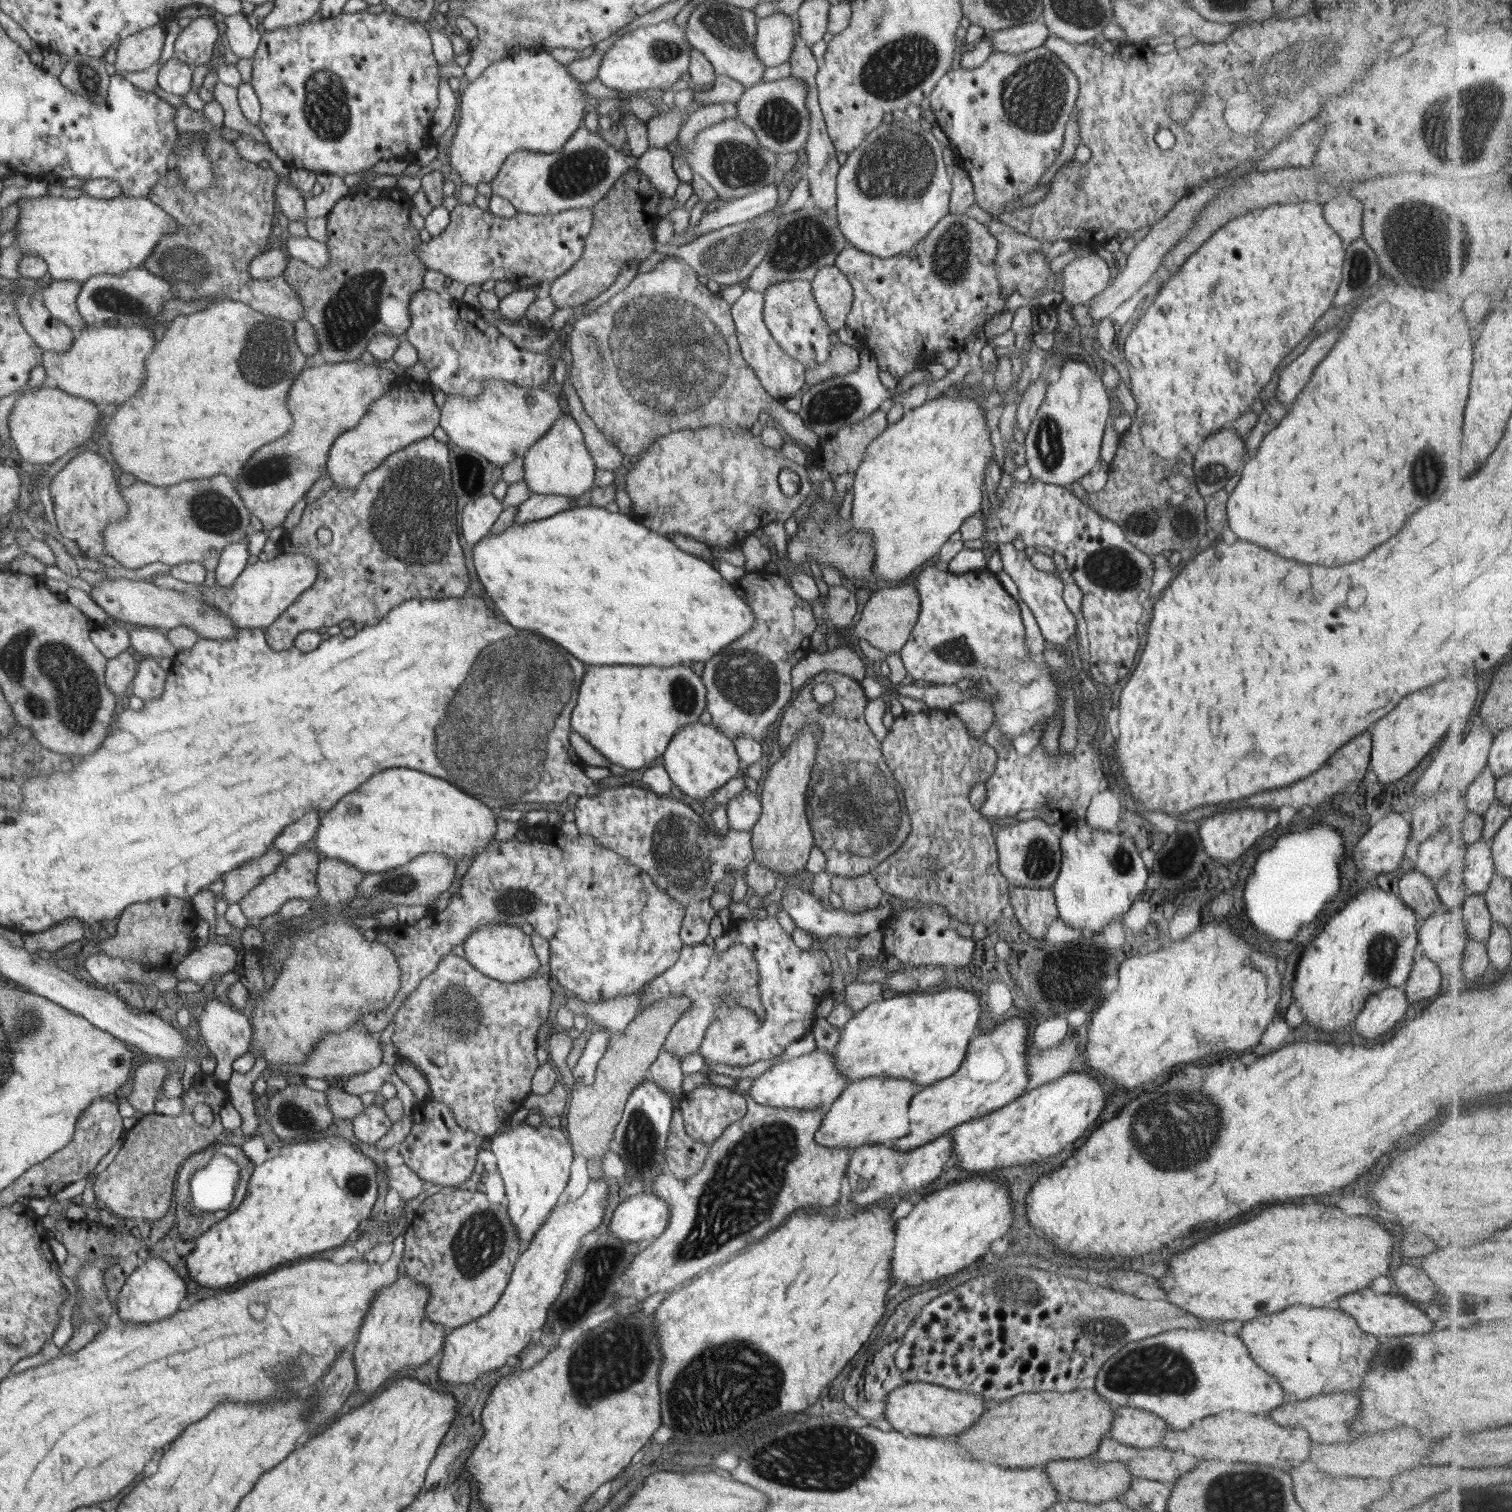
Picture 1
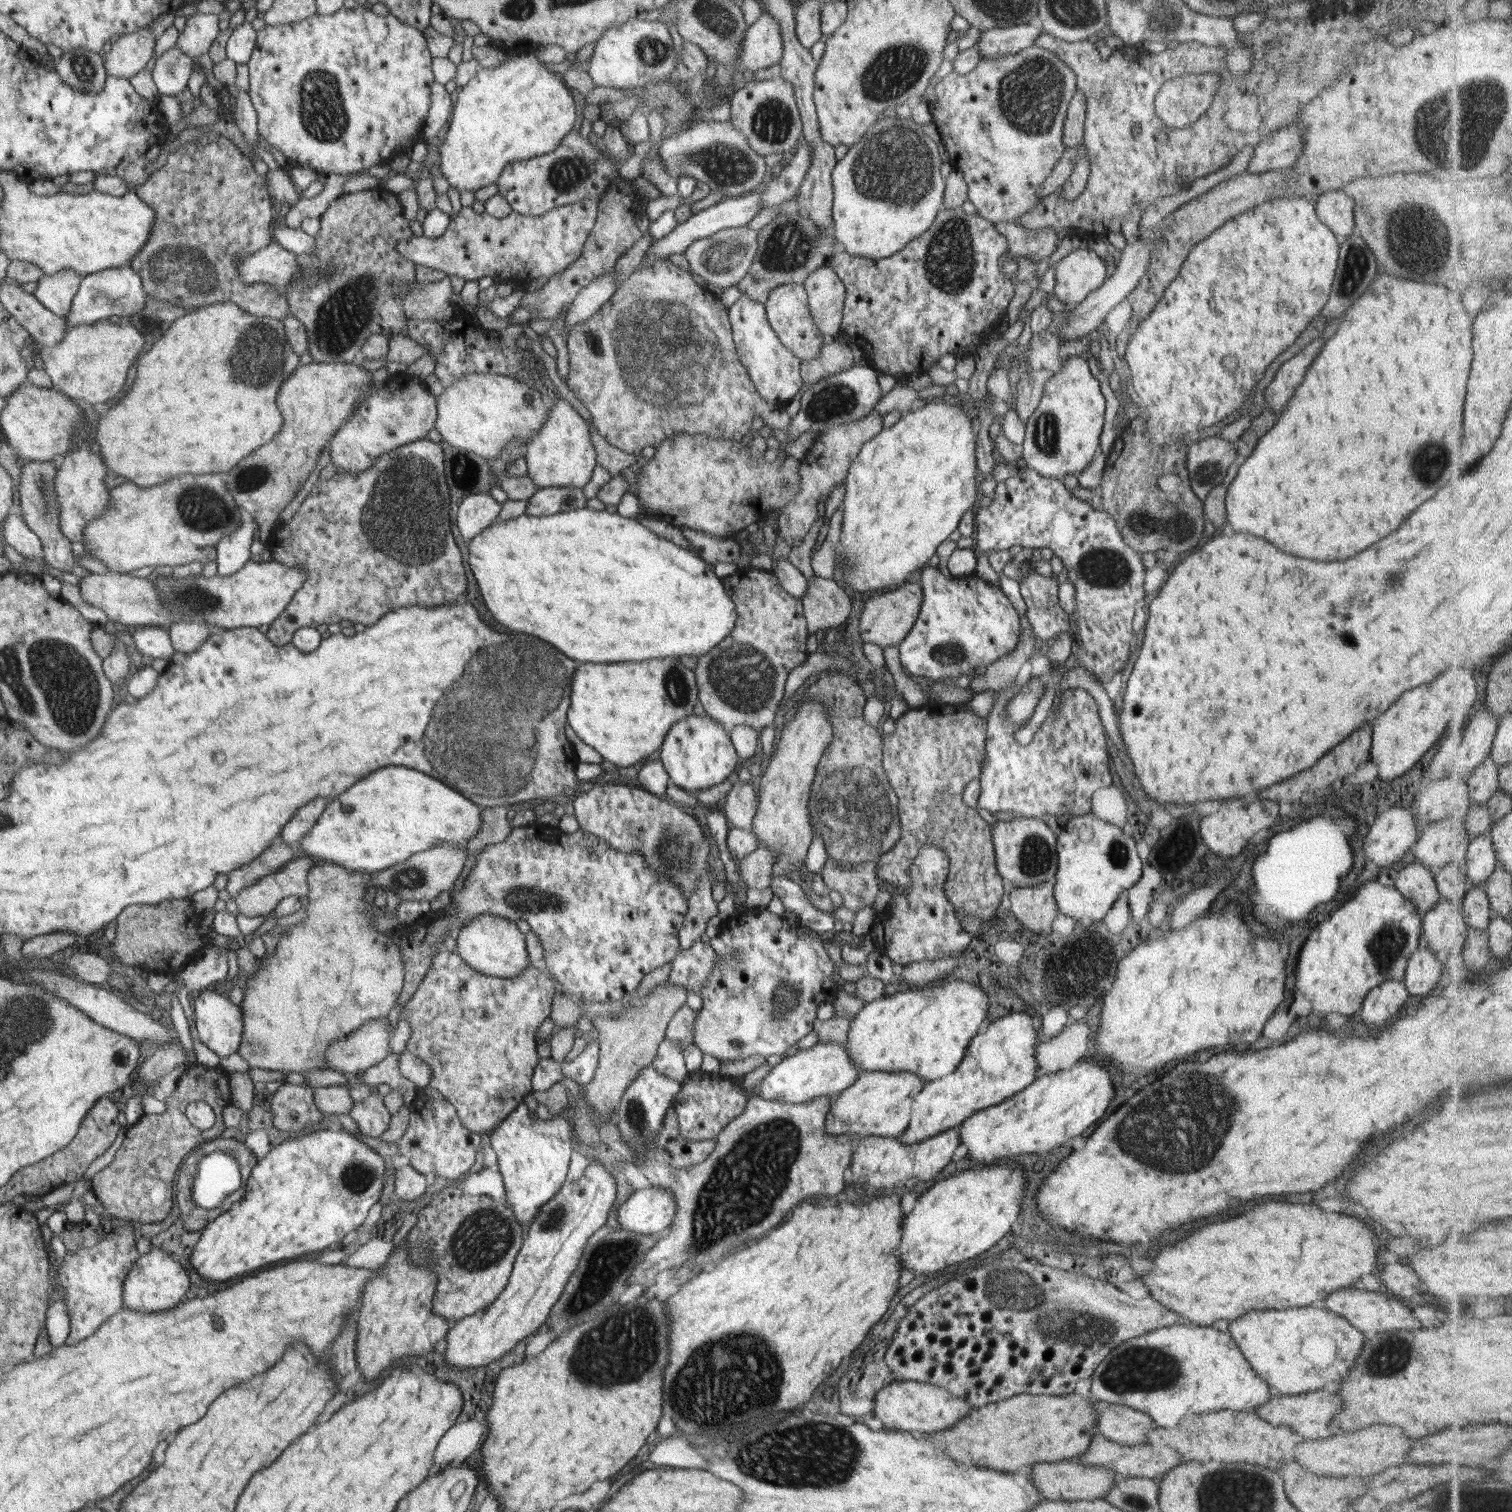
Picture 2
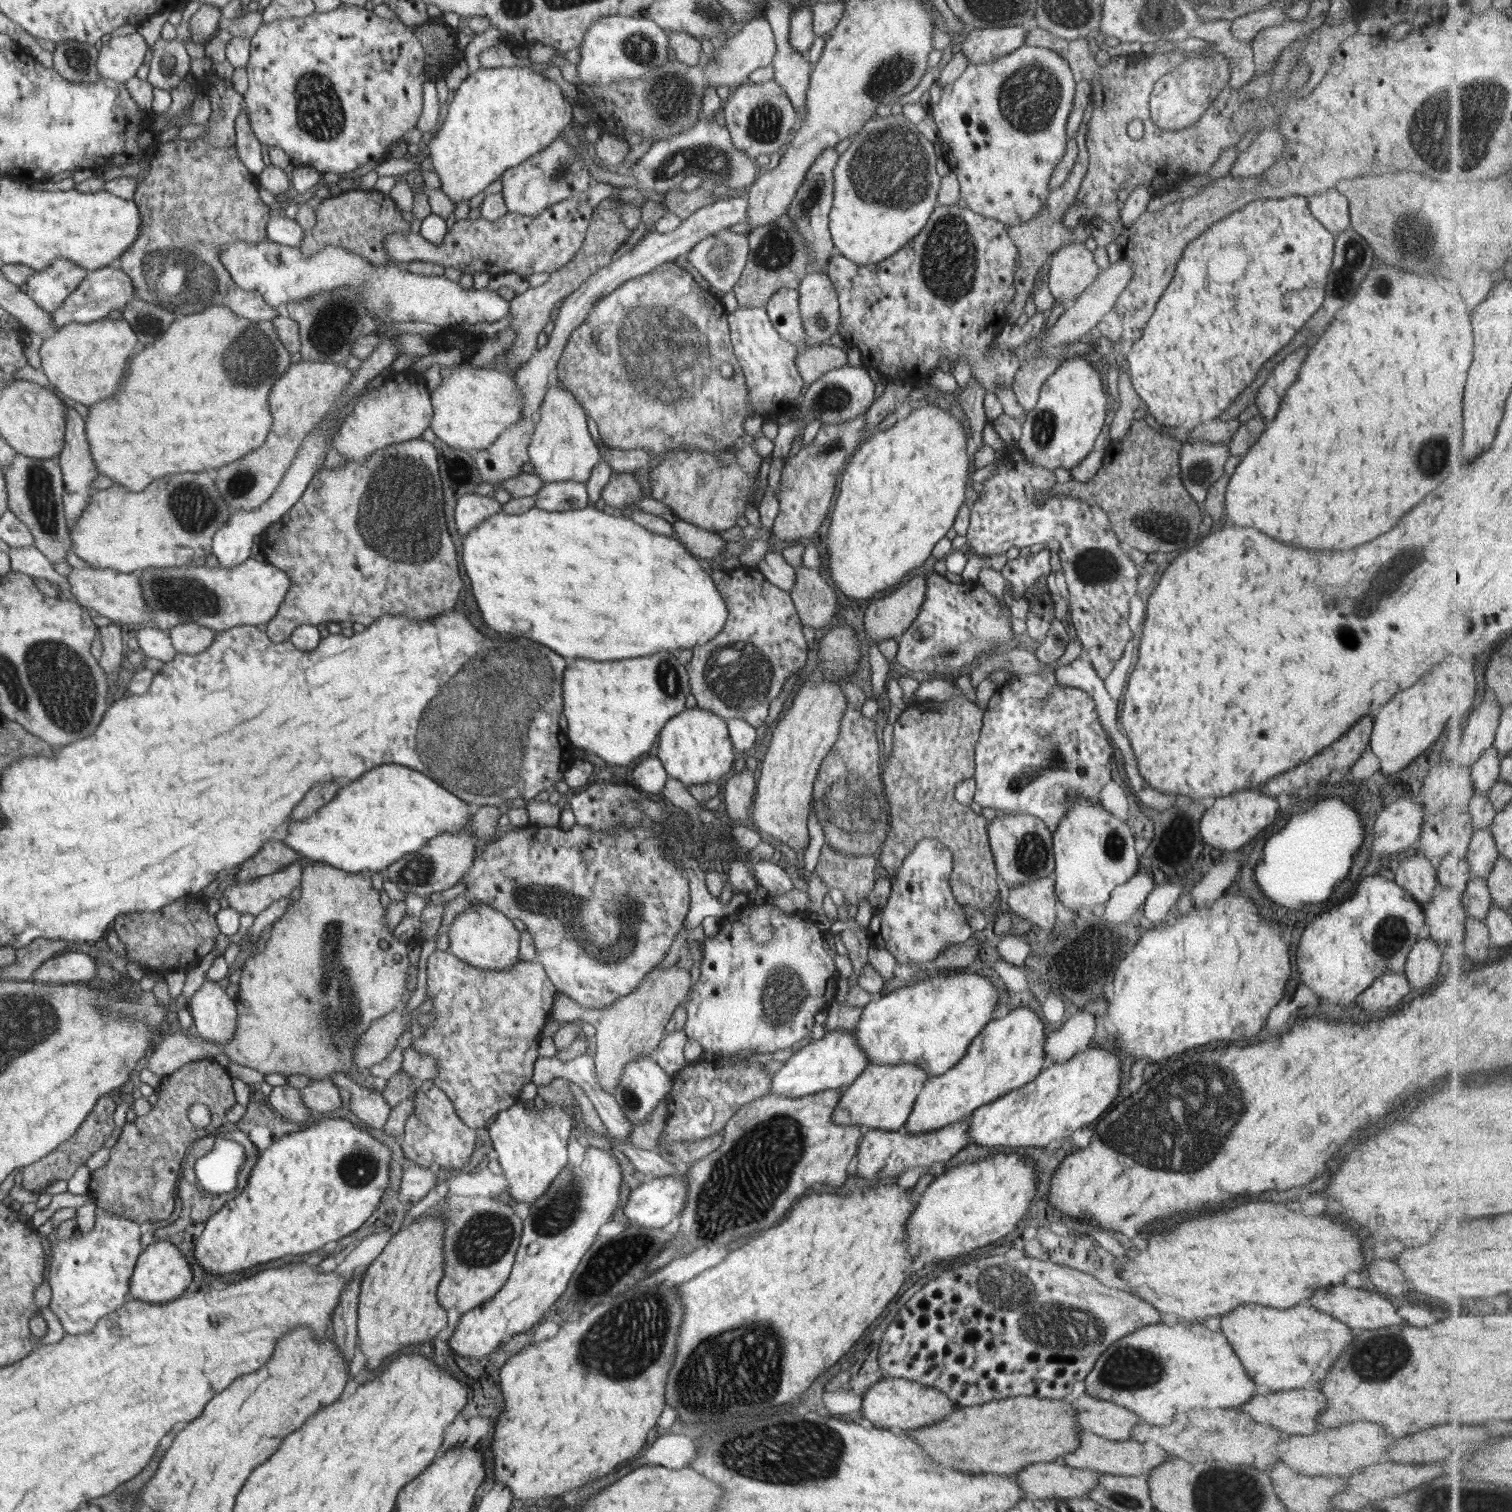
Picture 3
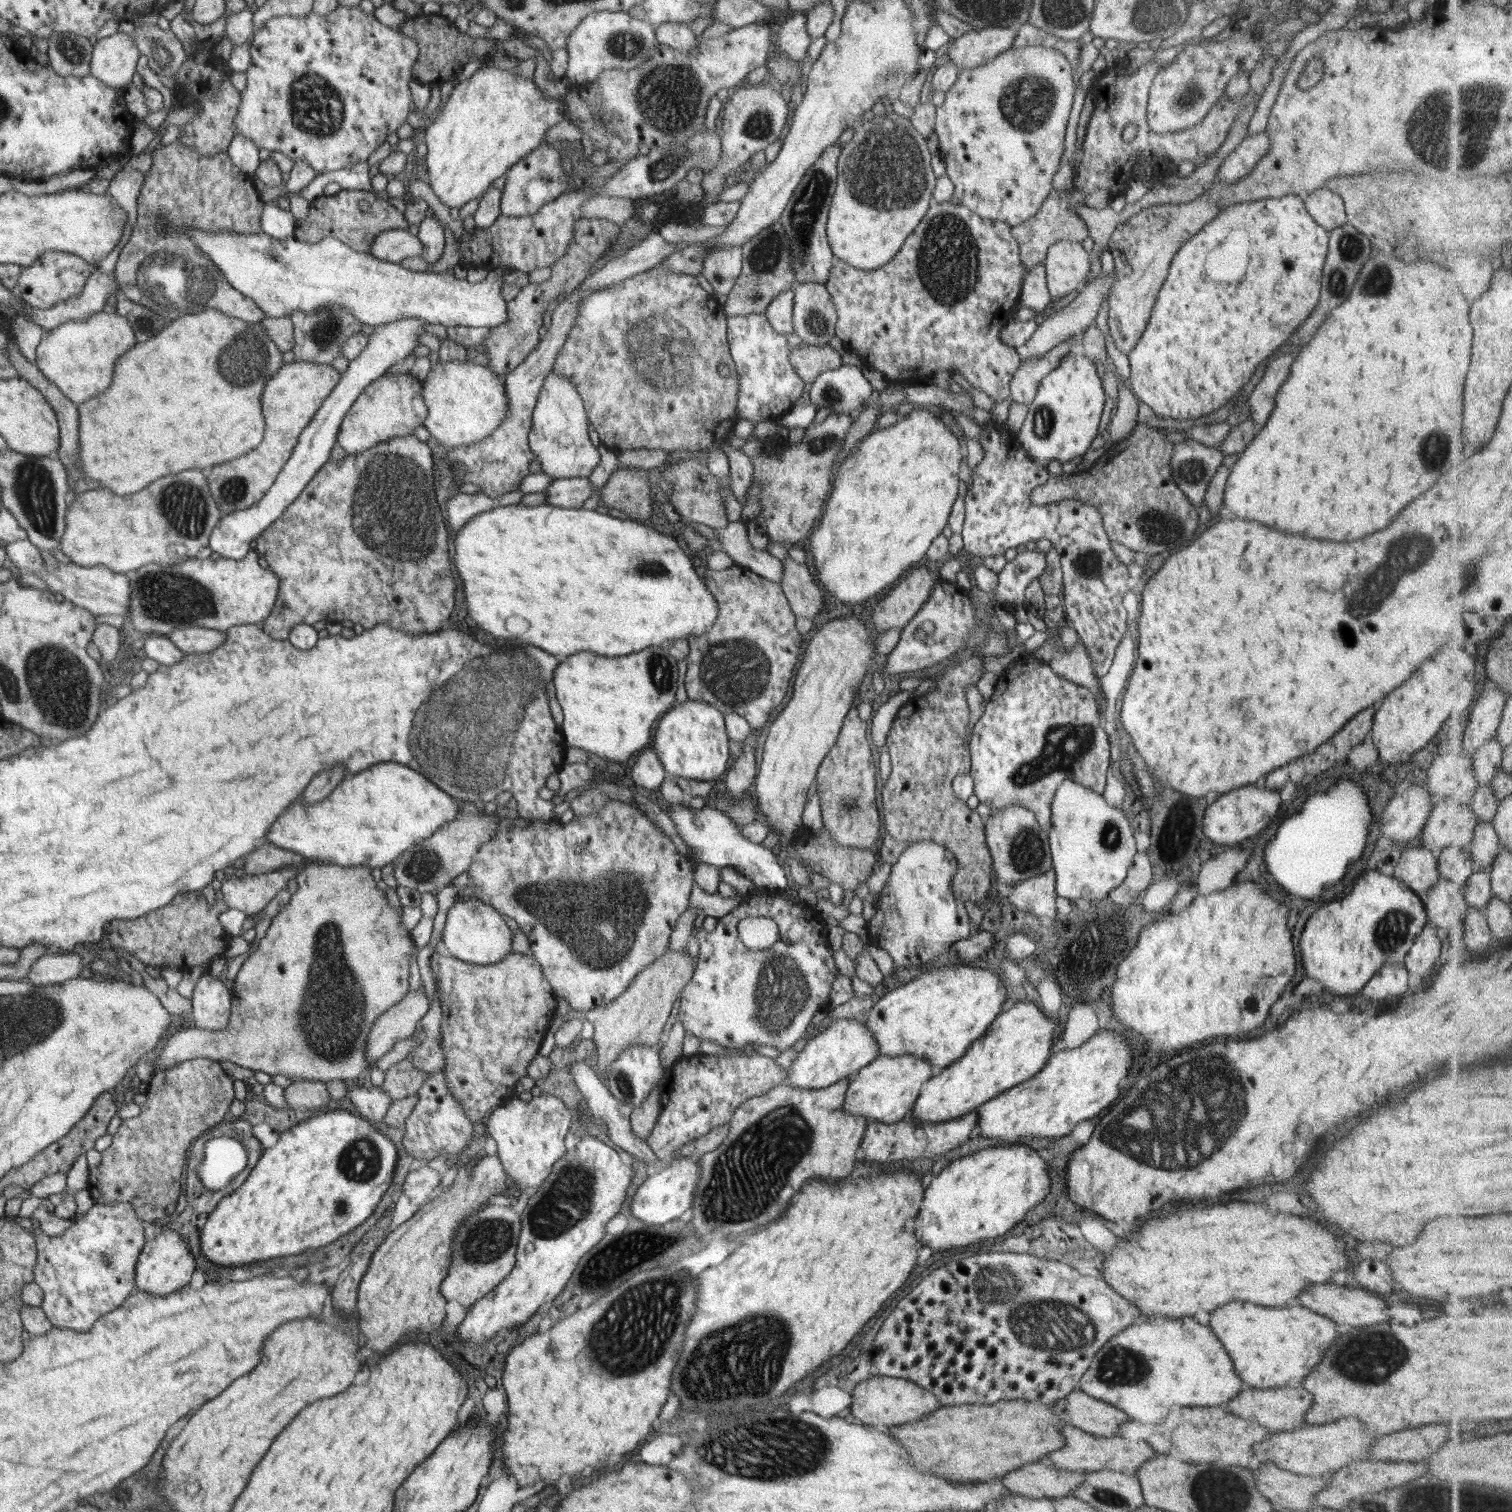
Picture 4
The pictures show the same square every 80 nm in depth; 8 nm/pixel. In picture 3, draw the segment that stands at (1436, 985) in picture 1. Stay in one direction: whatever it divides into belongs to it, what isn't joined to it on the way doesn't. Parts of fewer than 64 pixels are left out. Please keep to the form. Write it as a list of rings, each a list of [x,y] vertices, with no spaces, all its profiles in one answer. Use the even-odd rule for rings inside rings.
[[[1423,935],[1414,943],[1405,961],[1405,977],[1413,989],[1432,987],[1439,981],[1442,971],[1443,951],[1427,936]]]

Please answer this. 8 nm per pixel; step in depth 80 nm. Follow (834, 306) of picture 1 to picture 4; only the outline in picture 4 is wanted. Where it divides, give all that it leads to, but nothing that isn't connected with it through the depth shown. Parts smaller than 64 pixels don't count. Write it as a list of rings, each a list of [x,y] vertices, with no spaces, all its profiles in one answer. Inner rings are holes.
[[[808,282],[794,287],[792,322],[805,345],[826,345],[835,336],[837,320],[831,294],[826,286]]]

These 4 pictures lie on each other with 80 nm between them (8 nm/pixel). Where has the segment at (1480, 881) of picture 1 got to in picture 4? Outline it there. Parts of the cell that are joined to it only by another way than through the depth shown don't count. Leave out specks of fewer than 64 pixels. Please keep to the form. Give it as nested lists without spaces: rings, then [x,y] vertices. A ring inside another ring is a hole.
[[[1482,821],[1476,833],[1475,841],[1470,847],[1473,857],[1478,861],[1478,865],[1482,867],[1481,871],[1492,873],[1494,863],[1504,851],[1502,837],[1493,822]]]

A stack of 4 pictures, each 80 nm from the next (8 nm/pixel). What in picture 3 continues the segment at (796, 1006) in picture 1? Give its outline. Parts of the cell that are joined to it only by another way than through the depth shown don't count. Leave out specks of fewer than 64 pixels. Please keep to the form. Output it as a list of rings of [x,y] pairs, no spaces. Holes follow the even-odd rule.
[[[770,908],[770,926],[773,928],[773,937],[767,943],[757,943],[753,941],[749,933],[749,923],[746,922],[746,912],[736,912],[732,915],[725,916],[719,926],[719,931],[716,935],[705,938],[702,942],[704,956],[703,963],[700,966],[701,973],[699,980],[689,989],[691,998],[686,1005],[682,1005],[687,1012],[686,1024],[684,1025],[684,1032],[687,1038],[696,1040],[704,1051],[721,1052],[721,1054],[740,1054],[744,1050],[755,1050],[757,1052],[776,1052],[776,1050],[784,1050],[791,1048],[794,1042],[806,1038],[811,1034],[812,1026],[814,1026],[814,1016],[818,1014],[821,1009],[826,1009],[834,1000],[837,991],[837,982],[840,979],[835,967],[835,959],[830,957],[824,949],[822,943],[821,931],[815,922],[812,922],[808,915],[804,912],[796,911],[795,913],[785,913],[781,909]],[[774,972],[792,972],[797,974],[798,978],[802,980],[802,986],[806,990],[806,998],[800,1004],[800,986],[776,986],[776,982],[766,990],[768,982],[771,981]],[[786,996],[798,996],[798,1002],[794,998],[794,1006],[796,1014],[792,1016],[790,1022],[780,1022],[780,1024],[770,1024],[766,1014],[764,1014],[764,1004],[762,998],[774,1004],[778,1004],[782,1008],[782,1004],[788,1004]]]

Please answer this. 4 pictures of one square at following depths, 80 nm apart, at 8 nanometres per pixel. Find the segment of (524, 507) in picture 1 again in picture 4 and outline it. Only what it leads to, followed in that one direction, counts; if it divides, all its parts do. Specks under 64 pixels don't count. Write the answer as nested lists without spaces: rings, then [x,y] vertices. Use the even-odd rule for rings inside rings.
[[[562,478],[562,479],[554,479],[545,490],[545,500],[547,500],[547,504],[551,504],[552,506],[557,506],[558,508],[580,508],[592,496],[592,494],[598,494],[600,496],[600,493],[593,492],[592,484],[590,482],[590,479],[588,478]]]

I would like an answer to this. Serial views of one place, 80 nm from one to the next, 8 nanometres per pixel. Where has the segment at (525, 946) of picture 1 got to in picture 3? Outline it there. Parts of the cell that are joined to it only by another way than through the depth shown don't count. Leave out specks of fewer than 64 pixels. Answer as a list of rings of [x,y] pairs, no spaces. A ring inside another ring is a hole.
[[[485,904],[470,905],[457,915],[448,936],[448,951],[472,966],[488,970],[506,970],[520,960],[521,934],[514,927],[512,919]]]

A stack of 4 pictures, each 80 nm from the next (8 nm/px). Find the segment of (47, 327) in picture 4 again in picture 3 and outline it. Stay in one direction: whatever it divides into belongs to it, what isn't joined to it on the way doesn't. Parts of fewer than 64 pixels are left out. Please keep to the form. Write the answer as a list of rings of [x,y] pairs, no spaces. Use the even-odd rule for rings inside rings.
[[[109,265],[98,270],[90,271],[82,285],[63,302],[60,309],[50,313],[52,322],[57,328],[71,323],[89,324],[108,317],[113,310],[124,311],[126,305],[134,297],[132,280],[120,270],[118,265]]]

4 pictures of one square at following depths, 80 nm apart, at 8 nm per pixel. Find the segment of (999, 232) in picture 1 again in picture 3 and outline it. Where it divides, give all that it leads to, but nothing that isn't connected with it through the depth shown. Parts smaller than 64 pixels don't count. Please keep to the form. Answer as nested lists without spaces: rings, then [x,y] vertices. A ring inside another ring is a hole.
[[[1089,102],[1083,116],[1081,127],[1075,138],[1079,148],[1078,157],[1071,173],[1068,175],[1063,185],[1052,191],[1052,193],[1050,192],[1049,197],[1046,200],[1046,205],[1044,205],[1044,209],[1041,208],[1038,214],[1031,217],[1030,220],[1027,220],[1025,223],[1010,226],[1007,230],[1014,245],[1016,245],[1016,249],[1018,249],[1019,256],[1019,263],[1014,274],[1014,287],[1016,288],[1016,294],[1014,295],[1012,302],[1006,307],[1006,322],[1009,324],[1016,323],[1020,315],[1024,312],[1023,309],[1025,308],[1027,299],[1033,289],[1034,280],[1036,280],[1038,272],[1041,270],[1042,266],[1047,263],[1047,259],[1054,254],[1054,251],[1058,251],[1058,249],[1065,244],[1083,243],[1091,237],[1091,230],[1084,221],[1074,229],[1066,229],[1066,226],[1062,223],[1062,217],[1070,204],[1075,202],[1077,194],[1081,189],[1081,182],[1083,181],[1089,167],[1089,152],[1087,151],[1087,144],[1085,143],[1085,134],[1092,111],[1093,104]]]

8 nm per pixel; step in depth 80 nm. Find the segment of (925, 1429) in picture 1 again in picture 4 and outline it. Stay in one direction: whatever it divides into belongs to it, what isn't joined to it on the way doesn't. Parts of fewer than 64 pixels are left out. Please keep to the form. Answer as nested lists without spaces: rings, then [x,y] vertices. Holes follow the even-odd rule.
[[[880,1374],[859,1382],[851,1395],[853,1396],[850,1408],[852,1416],[860,1418],[866,1425],[900,1426],[925,1418],[931,1412],[942,1407],[938,1397],[935,1397],[932,1391],[905,1378],[886,1377]]]

